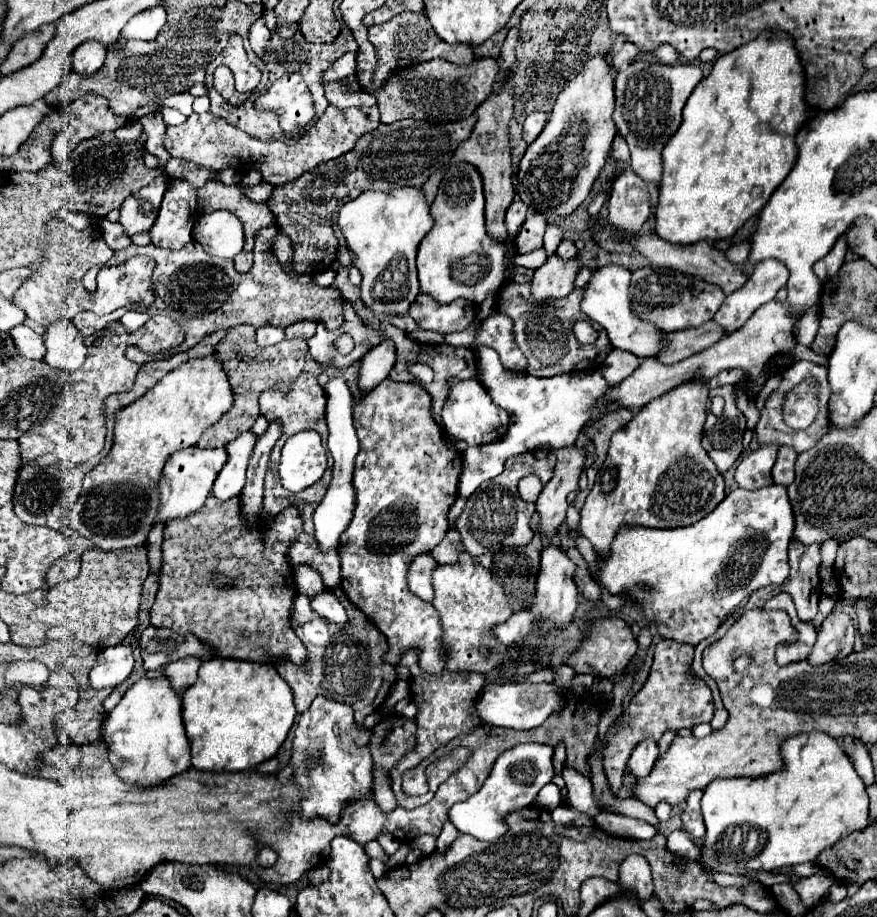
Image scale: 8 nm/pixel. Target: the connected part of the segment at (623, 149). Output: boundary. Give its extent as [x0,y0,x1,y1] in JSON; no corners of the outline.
[611,136,629,164]

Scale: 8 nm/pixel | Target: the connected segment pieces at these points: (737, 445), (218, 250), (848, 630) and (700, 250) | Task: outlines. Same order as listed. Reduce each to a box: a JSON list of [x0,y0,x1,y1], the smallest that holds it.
[[701,386,745,472],[193,210,243,258],[809,610,855,664],[631,234,749,294]]

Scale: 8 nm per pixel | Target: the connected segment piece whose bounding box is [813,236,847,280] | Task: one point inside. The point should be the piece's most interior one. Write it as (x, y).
(828, 266)

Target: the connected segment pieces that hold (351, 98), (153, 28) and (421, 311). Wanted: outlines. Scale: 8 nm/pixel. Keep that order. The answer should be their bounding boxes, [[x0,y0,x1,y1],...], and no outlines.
[[325,82,377,108],[117,2,167,46],[411,292,475,334]]

